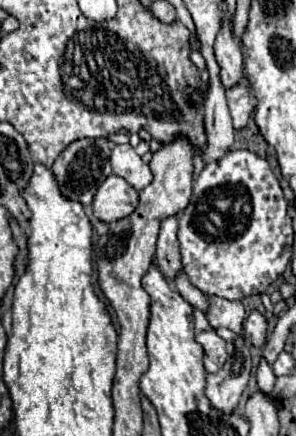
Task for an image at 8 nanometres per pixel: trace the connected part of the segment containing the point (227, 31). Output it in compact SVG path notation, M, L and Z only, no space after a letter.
M222 20L220 32L214 42L214 54L220 66L220 80L224 88L236 86L244 76L244 58L240 44L232 36L232 24L228 20Z

